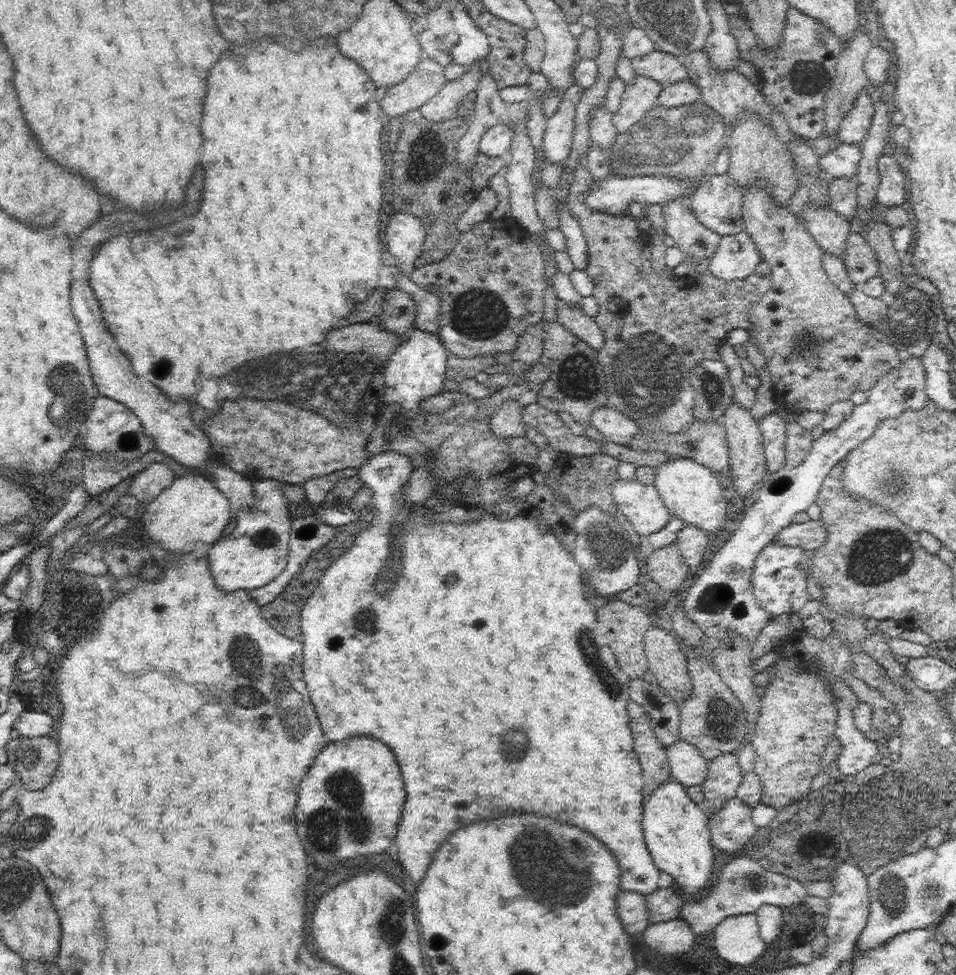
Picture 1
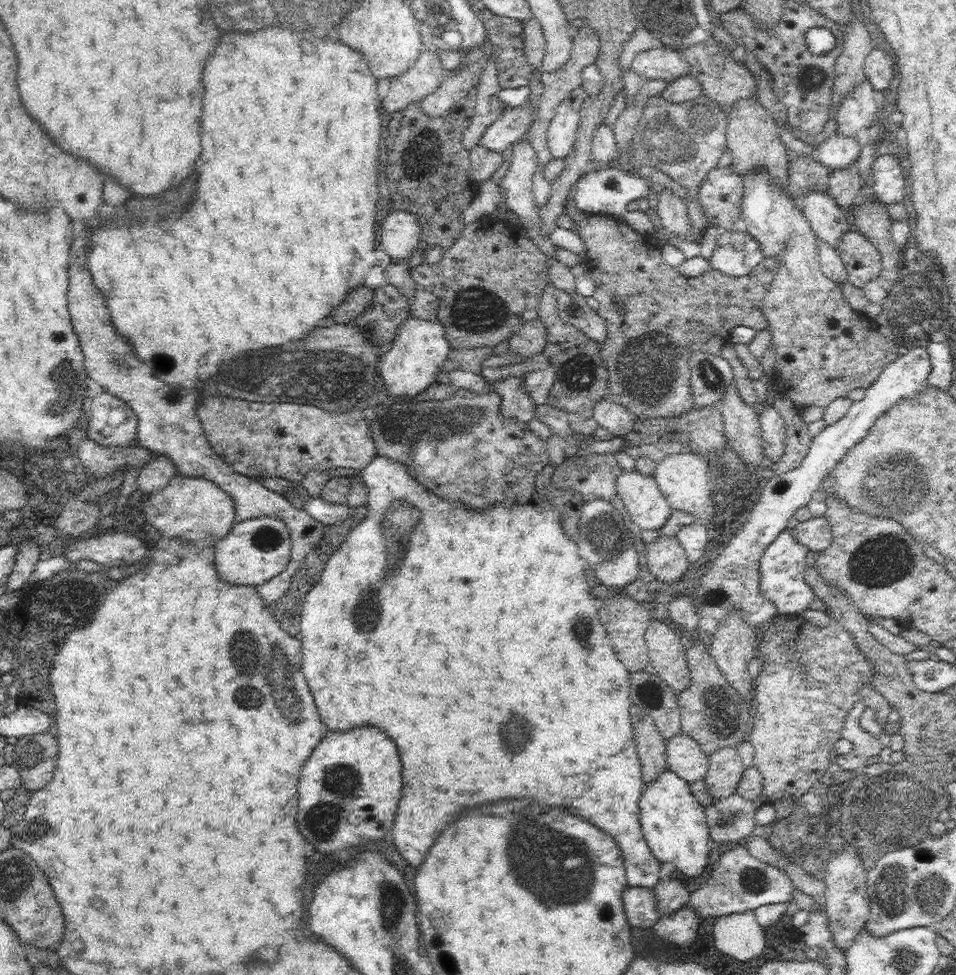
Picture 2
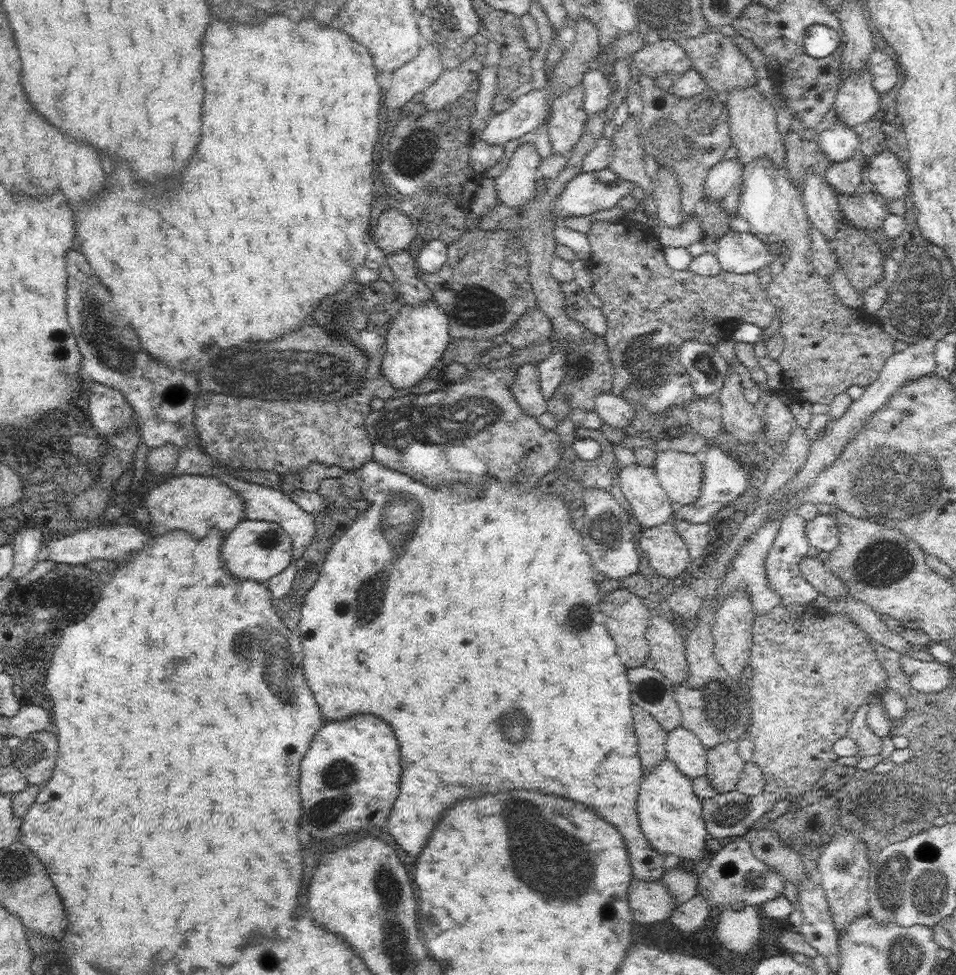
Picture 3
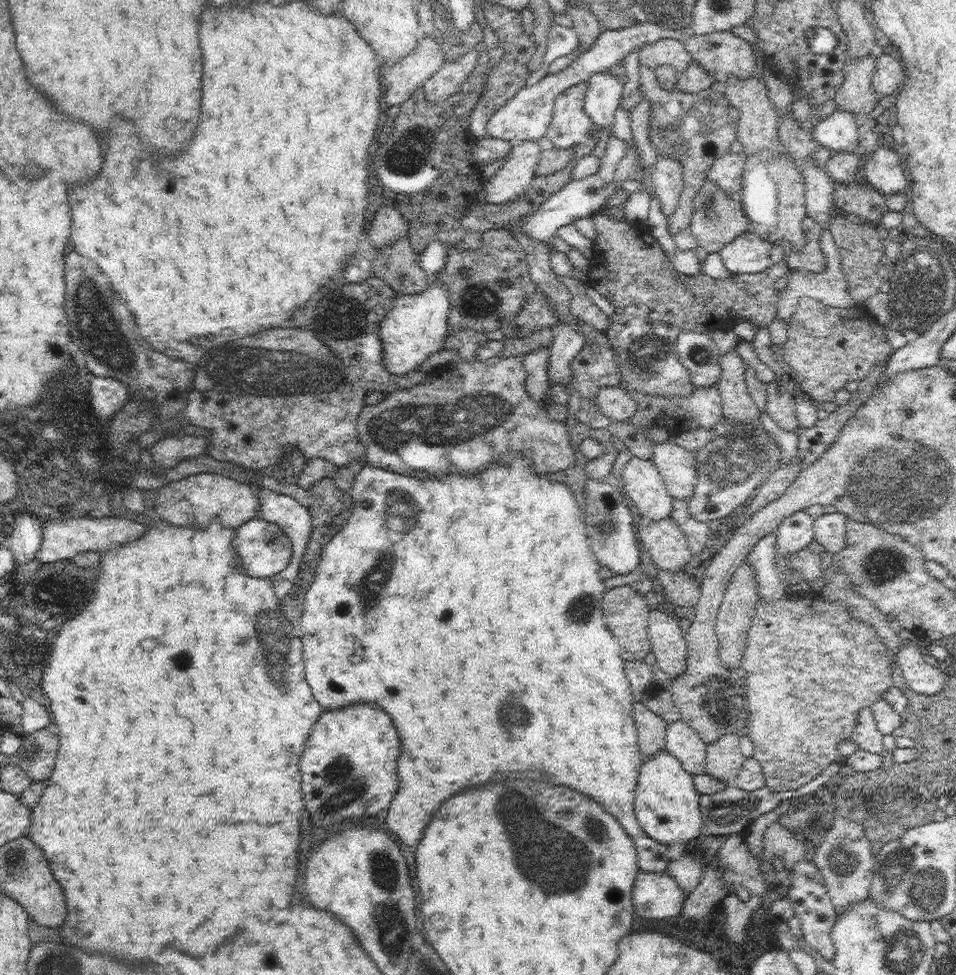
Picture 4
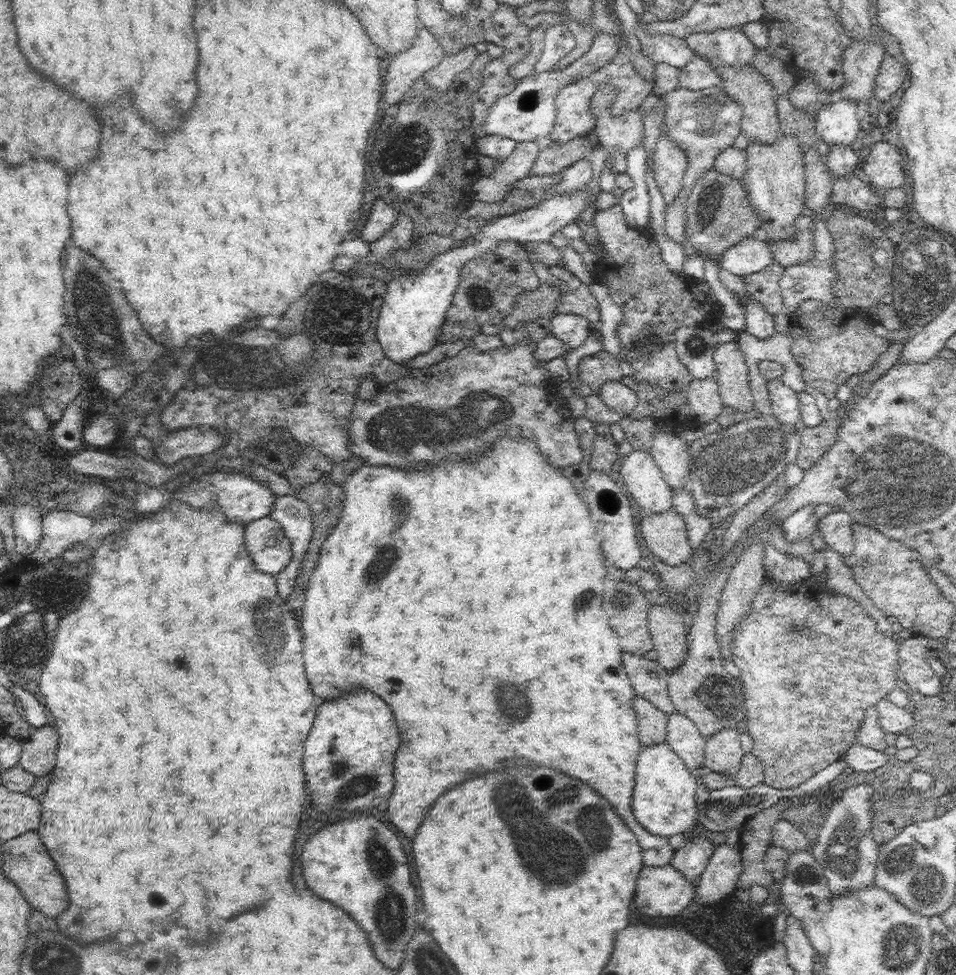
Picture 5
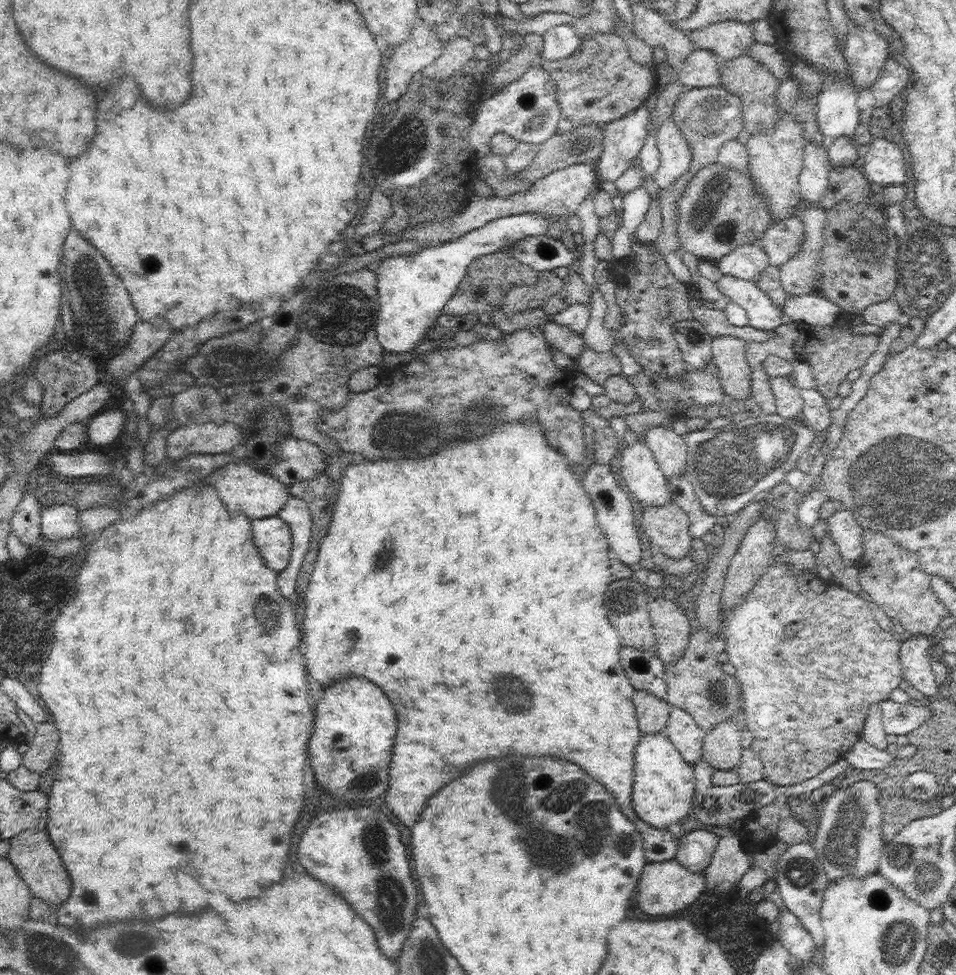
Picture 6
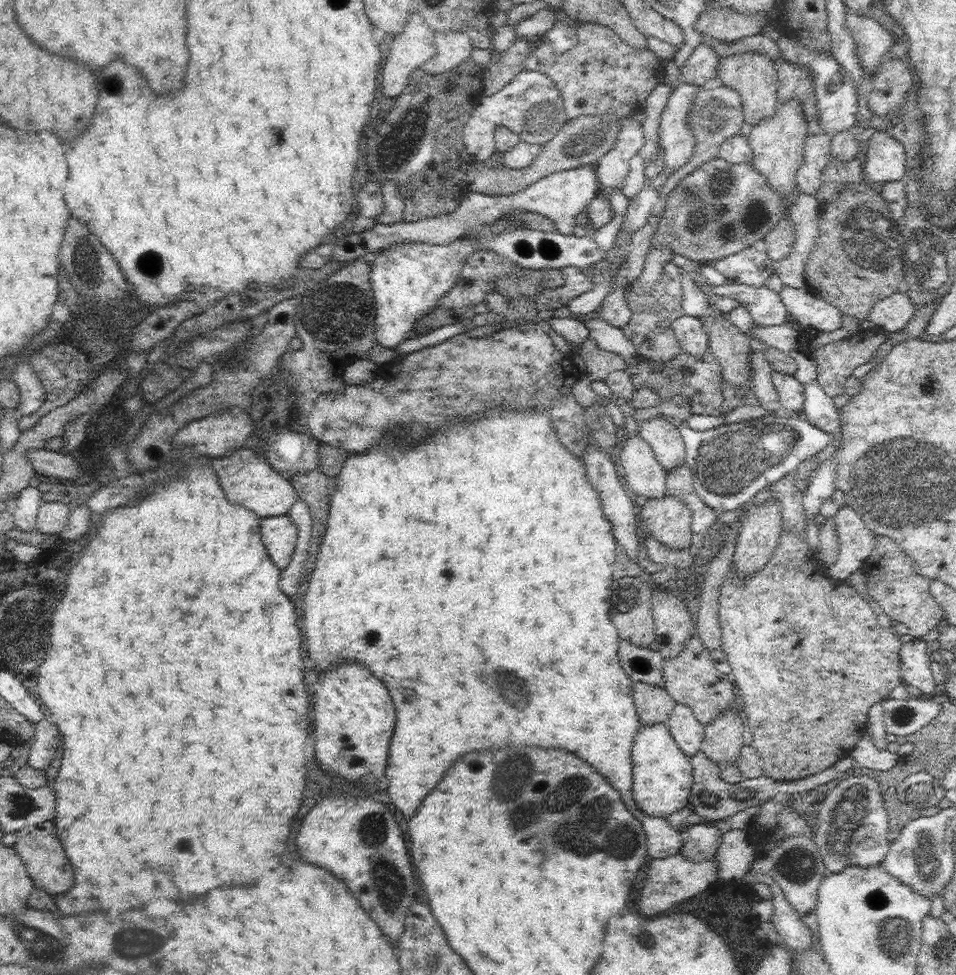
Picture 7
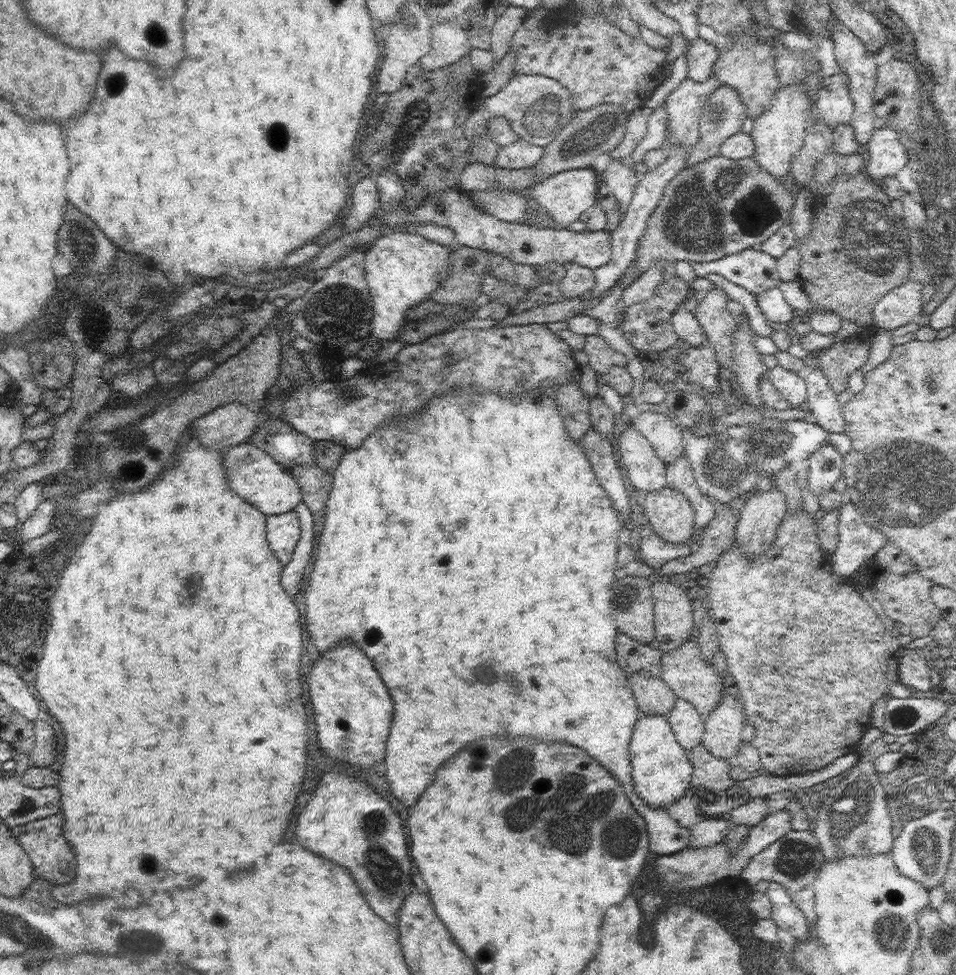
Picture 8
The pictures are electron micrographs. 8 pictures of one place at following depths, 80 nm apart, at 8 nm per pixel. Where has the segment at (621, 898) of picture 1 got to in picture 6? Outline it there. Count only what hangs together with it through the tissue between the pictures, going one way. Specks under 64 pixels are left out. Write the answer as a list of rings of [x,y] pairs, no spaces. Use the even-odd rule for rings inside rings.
[[[675,858],[662,862],[648,862],[639,876],[638,906],[646,914],[672,915],[702,897],[705,890],[705,870],[692,872]]]

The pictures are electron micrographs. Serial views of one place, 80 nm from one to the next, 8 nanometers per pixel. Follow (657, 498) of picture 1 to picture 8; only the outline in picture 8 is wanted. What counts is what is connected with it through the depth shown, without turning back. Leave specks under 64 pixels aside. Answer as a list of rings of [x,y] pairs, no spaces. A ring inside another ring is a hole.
[[[632,424],[620,433],[618,450],[620,450],[621,468],[636,490],[645,490],[650,493],[655,490],[662,490],[668,485],[667,476],[665,475],[667,466],[656,455],[656,451],[650,441]]]

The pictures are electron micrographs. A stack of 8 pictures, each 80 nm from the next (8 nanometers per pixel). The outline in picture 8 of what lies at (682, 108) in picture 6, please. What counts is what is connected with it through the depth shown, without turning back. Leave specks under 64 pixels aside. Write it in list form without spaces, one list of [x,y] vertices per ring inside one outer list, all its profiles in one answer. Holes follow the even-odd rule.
[[[721,84],[718,89],[711,92],[702,107],[702,114],[698,119],[699,141],[691,150],[686,159],[686,168],[690,165],[699,164],[721,152],[721,144],[733,134],[740,132],[744,119],[747,117],[746,105],[742,102],[738,91],[730,85]]]

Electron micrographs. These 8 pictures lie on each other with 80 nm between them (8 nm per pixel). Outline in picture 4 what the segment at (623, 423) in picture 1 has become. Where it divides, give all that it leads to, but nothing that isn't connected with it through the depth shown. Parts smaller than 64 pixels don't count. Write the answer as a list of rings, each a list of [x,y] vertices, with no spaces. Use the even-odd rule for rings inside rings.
[[[619,385],[603,386],[598,391],[597,403],[602,414],[608,415],[612,422],[629,422],[637,409],[636,401]]]

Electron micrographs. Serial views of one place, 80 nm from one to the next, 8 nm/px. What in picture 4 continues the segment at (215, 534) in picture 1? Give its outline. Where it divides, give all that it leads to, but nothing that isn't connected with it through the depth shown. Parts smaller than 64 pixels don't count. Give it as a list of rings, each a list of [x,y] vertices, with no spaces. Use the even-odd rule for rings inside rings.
[[[198,474],[190,475],[188,478],[171,481],[160,490],[156,490],[156,498],[153,500],[155,514],[163,520],[167,520],[174,526],[186,526],[187,524],[197,524],[197,526],[208,526],[215,516],[219,516],[222,526],[237,529],[245,522],[253,519],[259,513],[259,498],[254,484],[238,482],[235,479],[220,474]]]

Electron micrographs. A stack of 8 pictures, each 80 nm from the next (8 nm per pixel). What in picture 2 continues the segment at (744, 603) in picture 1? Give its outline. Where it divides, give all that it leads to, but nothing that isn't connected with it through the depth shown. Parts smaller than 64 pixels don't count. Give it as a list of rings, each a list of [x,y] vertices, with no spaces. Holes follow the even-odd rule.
[[[916,346],[909,348],[907,354],[899,355],[899,357],[892,363],[887,364],[878,378],[872,383],[870,388],[865,390],[864,399],[856,401],[848,409],[848,412],[836,424],[826,426],[818,434],[813,434],[811,443],[809,444],[809,451],[804,458],[803,464],[789,470],[788,472],[779,475],[769,475],[767,479],[761,483],[757,483],[753,494],[748,498],[747,512],[745,513],[746,520],[741,524],[737,533],[727,538],[727,545],[725,549],[715,558],[711,568],[702,569],[699,573],[700,581],[697,589],[693,593],[693,605],[700,617],[712,616],[716,622],[723,622],[727,614],[733,608],[741,608],[743,611],[743,618],[745,623],[758,635],[759,628],[763,628],[763,624],[767,624],[774,619],[778,614],[774,603],[763,594],[760,594],[760,559],[764,551],[778,535],[791,524],[795,512],[807,506],[812,498],[817,498],[820,492],[823,480],[831,474],[836,465],[844,459],[844,456],[853,446],[856,446],[863,437],[873,430],[873,424],[876,419],[879,419],[885,412],[888,412],[899,400],[906,400],[907,398],[916,398],[925,391],[929,386],[928,377],[931,371],[931,364],[927,347]]]

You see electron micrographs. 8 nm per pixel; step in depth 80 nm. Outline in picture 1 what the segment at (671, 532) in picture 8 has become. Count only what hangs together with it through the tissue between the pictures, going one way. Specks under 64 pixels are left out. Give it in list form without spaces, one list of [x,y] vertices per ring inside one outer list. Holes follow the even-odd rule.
[[[675,542],[654,550],[647,563],[645,579],[651,579],[660,588],[676,591],[686,580],[689,566]]]

